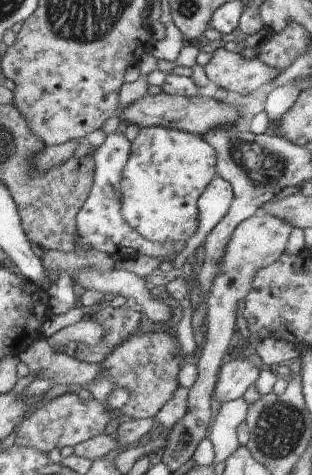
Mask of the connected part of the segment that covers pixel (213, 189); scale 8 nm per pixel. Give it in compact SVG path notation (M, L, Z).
M216 175L199 200L200 228L192 242L193 248L204 247L215 225L225 217L234 196L230 182Z

